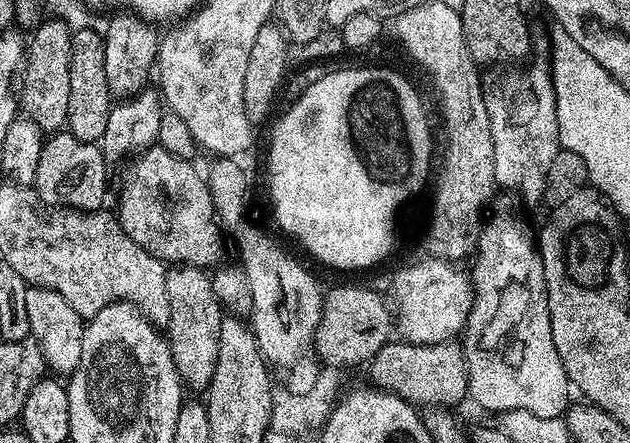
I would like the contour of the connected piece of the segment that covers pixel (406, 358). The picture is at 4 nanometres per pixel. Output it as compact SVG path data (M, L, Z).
M397 338L383 346L379 354L375 354L368 365L369 376L376 387L403 398L414 406L436 406L448 408L457 406L461 399L469 396L469 371L465 361L465 349L460 343L448 340L442 344L408 344L406 340Z

